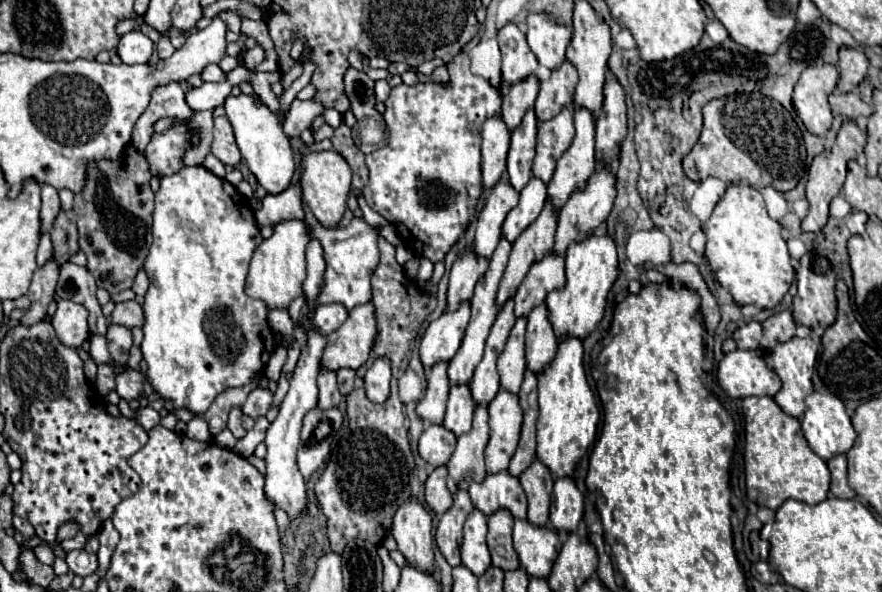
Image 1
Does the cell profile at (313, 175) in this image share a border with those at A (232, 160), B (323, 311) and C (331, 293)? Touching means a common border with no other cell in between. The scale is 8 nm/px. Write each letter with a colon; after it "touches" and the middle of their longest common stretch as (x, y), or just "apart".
A: apart
B: apart
C: touches (316, 218)

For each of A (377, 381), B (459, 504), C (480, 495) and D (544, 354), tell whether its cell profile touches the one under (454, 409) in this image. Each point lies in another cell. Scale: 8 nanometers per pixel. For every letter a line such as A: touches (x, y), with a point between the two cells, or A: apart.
A: apart
B: apart
C: apart
D: apart

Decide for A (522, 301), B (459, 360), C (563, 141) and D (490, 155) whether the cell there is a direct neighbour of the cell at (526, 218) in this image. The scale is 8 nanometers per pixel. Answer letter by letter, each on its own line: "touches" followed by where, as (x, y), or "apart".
A: apart
B: touches (506, 238)
C: touches (540, 179)
D: apart

